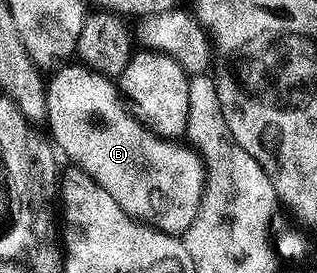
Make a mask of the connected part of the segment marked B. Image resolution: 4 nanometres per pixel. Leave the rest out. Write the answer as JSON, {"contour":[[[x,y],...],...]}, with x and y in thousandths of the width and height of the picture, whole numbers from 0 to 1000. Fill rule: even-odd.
{"contour":[[[202,238],[145,293],[148,311],[148,447],[145,476],[161,476],[158,505],[189,557],[224,579],[221,593],[281,634],[401,788],[492,832],[527,861],[574,864],[609,824],[621,766],[640,718],[640,593],[599,535],[514,509],[486,495],[413,418],[375,322],[334,275],[284,260],[259,238]]]}

